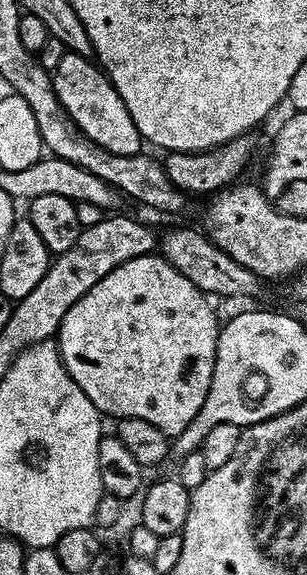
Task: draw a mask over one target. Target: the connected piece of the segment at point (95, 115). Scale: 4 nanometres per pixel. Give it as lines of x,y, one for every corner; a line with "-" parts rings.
66,53
53,72
56,96
67,110
67,114
102,148
117,154
138,154
141,139
121,96
113,88
110,78
92,59

